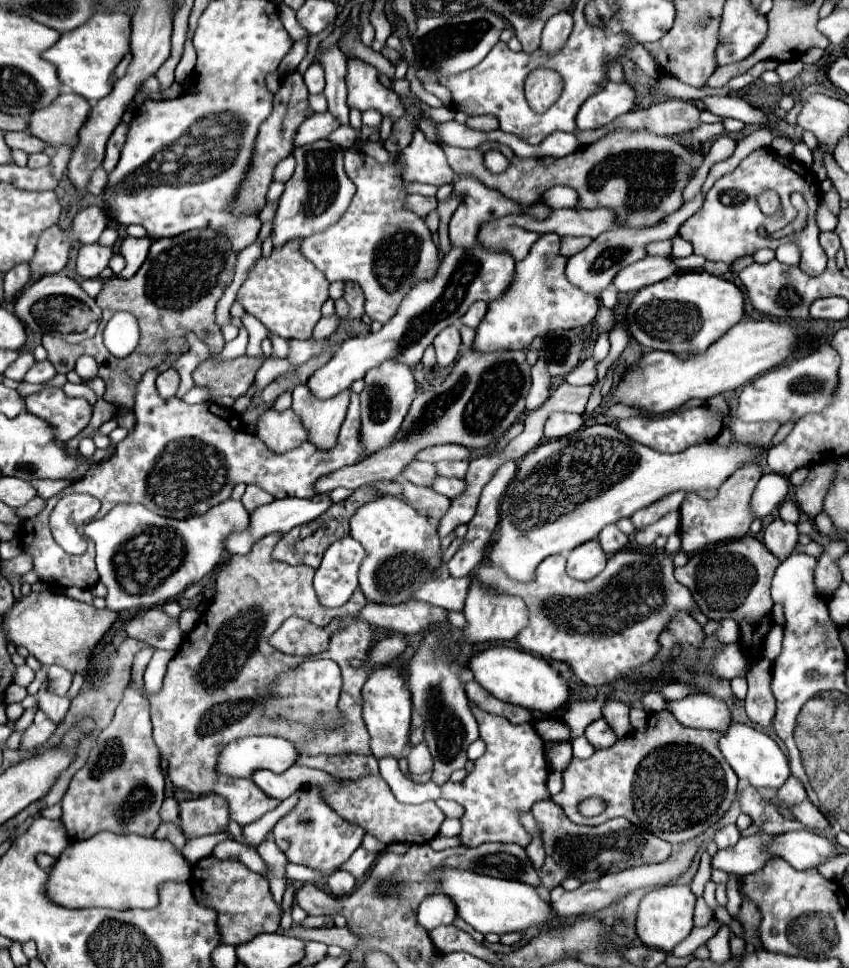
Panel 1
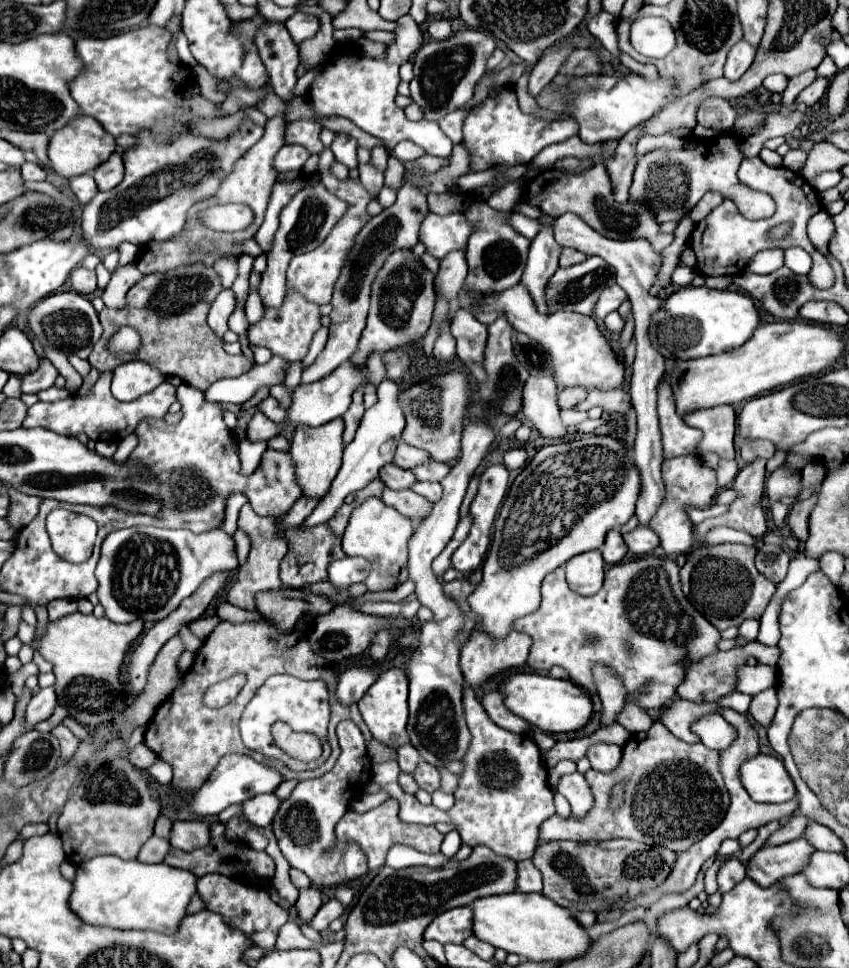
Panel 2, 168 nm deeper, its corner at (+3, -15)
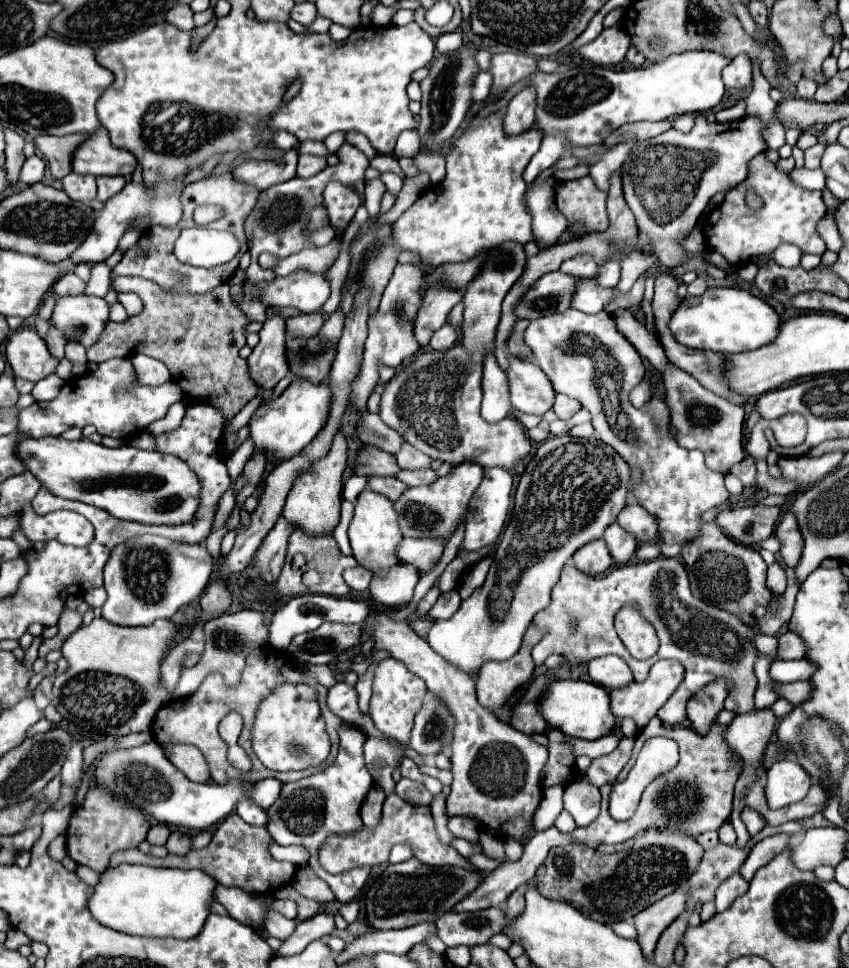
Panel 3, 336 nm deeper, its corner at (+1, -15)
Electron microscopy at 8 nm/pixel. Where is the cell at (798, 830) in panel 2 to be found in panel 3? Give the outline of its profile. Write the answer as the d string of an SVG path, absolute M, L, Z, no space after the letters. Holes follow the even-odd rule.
M776 834L776 836L768 836L768 838L760 840L760 842L752 848L752 852L748 854L746 862L742 864L740 876L750 882L752 876L754 876L754 872L756 872L758 868L766 866L766 864L768 864L776 854L780 854L790 842L792 842L792 838L790 838L788 834Z

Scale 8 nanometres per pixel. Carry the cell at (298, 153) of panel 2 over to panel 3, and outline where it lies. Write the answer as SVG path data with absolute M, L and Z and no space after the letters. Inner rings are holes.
M290 150L286 152L284 160L280 164L276 162L256 162L248 160L238 164L232 170L232 178L240 184L250 184L256 190L266 190L278 182L286 182L296 176L296 164L298 164L298 152Z

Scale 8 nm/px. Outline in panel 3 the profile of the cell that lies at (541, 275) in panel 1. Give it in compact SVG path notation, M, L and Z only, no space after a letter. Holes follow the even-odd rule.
M550 176L542 184L528 186L526 190L526 208L532 216L532 232L540 248L548 248L558 242L560 234L566 230L566 218L558 212L554 204L554 188L558 180Z

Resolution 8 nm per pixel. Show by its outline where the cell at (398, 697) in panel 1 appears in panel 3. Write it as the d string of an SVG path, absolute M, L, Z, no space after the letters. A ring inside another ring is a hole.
M388 656L388 658L376 662L372 688L374 688L374 694L372 694L372 700L370 700L372 722L386 736L396 738L402 744L408 744L410 730L412 730L412 724L414 724L414 716L418 714L418 708L422 706L422 700L426 696L424 680L418 678L414 672L410 672L400 660L394 660L392 656Z

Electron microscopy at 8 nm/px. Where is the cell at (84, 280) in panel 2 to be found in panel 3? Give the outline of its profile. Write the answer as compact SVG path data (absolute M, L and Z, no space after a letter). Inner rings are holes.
M68 272L62 278L58 278L58 284L54 284L54 288L50 290L54 296L78 296L84 292L84 288L86 284L74 272Z

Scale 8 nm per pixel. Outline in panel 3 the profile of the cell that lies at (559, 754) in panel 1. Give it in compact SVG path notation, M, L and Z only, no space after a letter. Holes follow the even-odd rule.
M586 776L578 778L564 790L564 810L570 812L578 826L590 824L600 812L600 790Z

